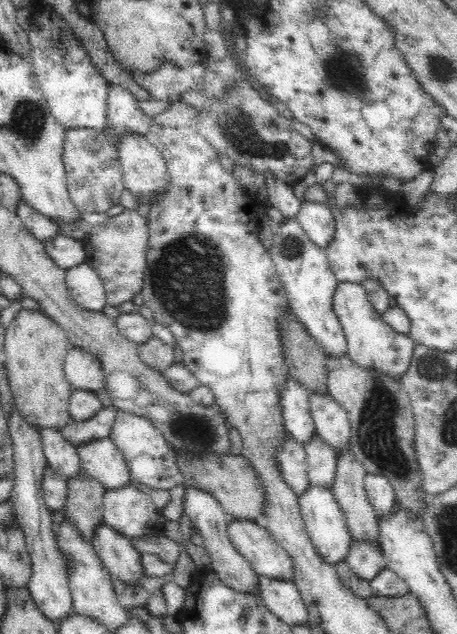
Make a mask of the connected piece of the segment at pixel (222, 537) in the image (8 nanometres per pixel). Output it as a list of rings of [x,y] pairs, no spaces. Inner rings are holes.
[[[184,486],[183,512],[194,523],[196,532],[203,539],[203,547],[211,556],[211,570],[214,570],[218,578],[232,587],[234,590],[258,595],[259,574],[252,569],[252,565],[236,551],[236,547],[230,544],[227,536],[228,514],[220,506],[220,503],[209,493],[195,486]]]

